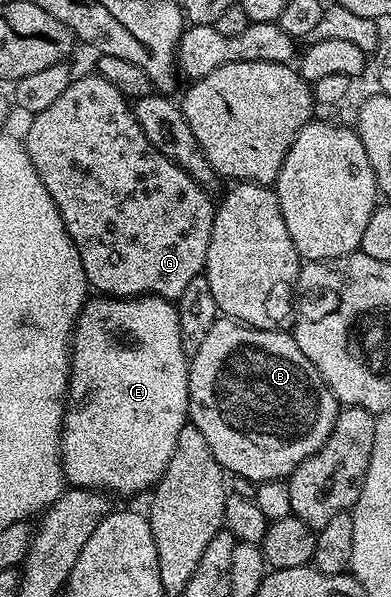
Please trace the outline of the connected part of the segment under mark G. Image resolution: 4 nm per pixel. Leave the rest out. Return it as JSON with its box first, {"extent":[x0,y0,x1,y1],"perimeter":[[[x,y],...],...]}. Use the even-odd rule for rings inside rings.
{"extent":[23,73,215,301],"perimeter":[[[90,73],[90,75],[83,76],[82,79],[74,78],[67,85],[67,89],[63,89],[63,94],[48,109],[43,109],[28,121],[30,122],[29,128],[26,129],[25,135],[23,134],[25,152],[27,157],[31,157],[31,165],[35,165],[35,173],[39,173],[39,181],[43,181],[47,193],[51,193],[51,201],[55,201],[55,205],[63,217],[63,225],[79,253],[79,261],[83,261],[86,284],[92,290],[93,287],[97,290],[94,292],[105,297],[132,299],[139,295],[158,295],[164,299],[176,301],[179,293],[183,293],[184,287],[196,275],[202,274],[205,269],[207,245],[211,241],[211,225],[215,210],[214,200],[209,200],[208,193],[210,192],[193,180],[179,164],[169,160],[151,145],[133,114],[130,100],[126,99],[123,93],[119,93],[119,89],[115,89],[115,85],[111,85],[111,81],[103,81],[103,77],[99,74]]]}

